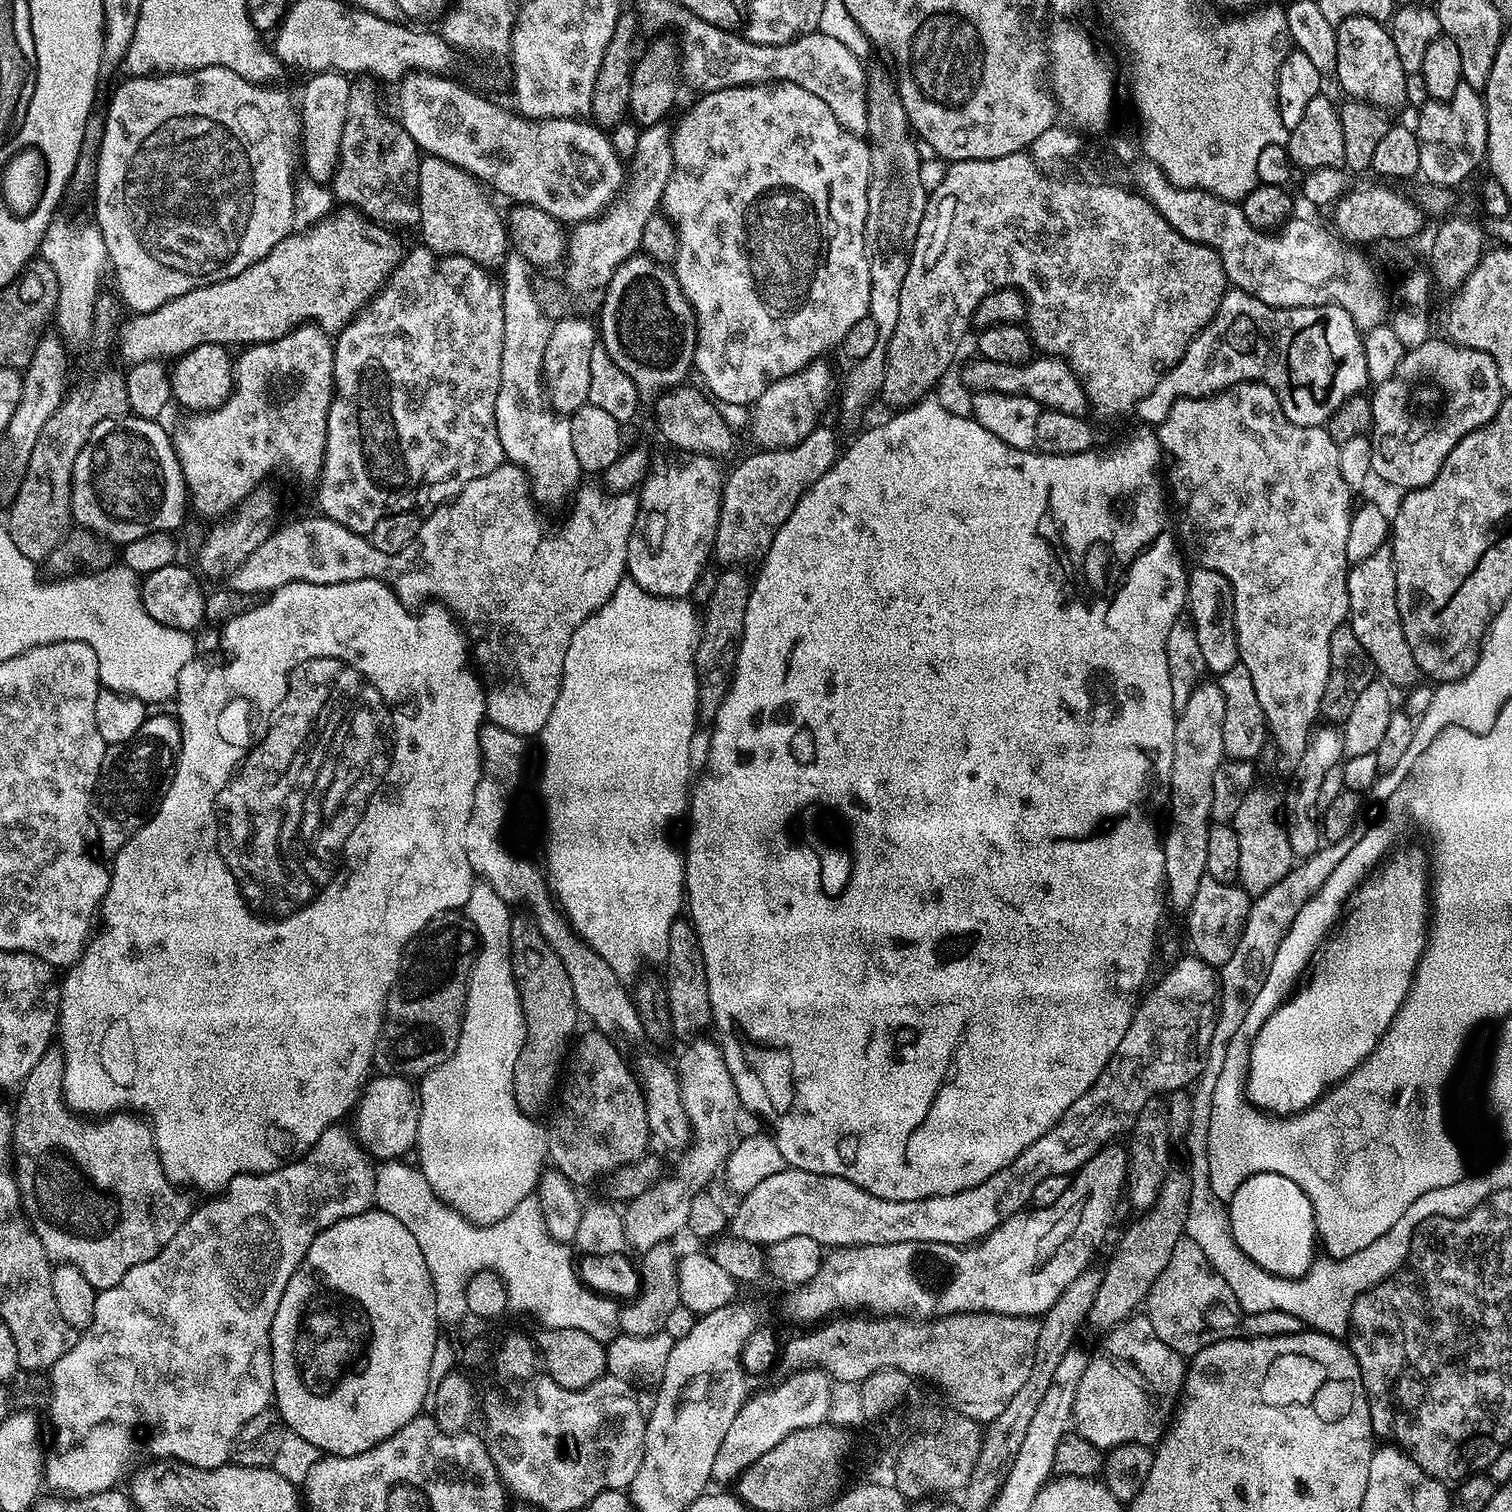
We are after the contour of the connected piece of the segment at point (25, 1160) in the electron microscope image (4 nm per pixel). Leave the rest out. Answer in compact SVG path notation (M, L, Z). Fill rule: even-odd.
M59 1047L48 1048L46 1054L42 1054L42 1058L38 1058L34 1070L30 1070L30 1074L26 1074L24 1083L19 1085L19 1092L20 1097L16 1100L12 1121L14 1177L17 1189L20 1191L20 1205L28 1223L31 1225L32 1232L38 1238L38 1242L42 1242L49 1261L56 1264L69 1264L77 1268L86 1278L86 1282L90 1282L90 1286L94 1286L98 1290L118 1286L118 1282L122 1282L122 1278L126 1278L126 1270L138 1266L142 1262L150 1262L150 1258L157 1256L168 1245L170 1238L174 1238L174 1234L178 1234L181 1226L188 1221L190 1207L188 1208L187 1198L183 1196L185 1193L173 1184L162 1170L160 1156L156 1152L156 1139L152 1136L151 1127L143 1119L132 1114L112 1114L100 1121L89 1122L87 1119L79 1118L77 1113L64 1103L64 1053L60 1051ZM75 1188L84 1188L84 1192L75 1196L72 1193Z

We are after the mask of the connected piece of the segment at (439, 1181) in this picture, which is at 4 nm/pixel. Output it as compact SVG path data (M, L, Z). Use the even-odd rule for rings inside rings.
M483 882L473 883L470 898L466 905L466 912L471 917L472 924L478 930L476 960L472 963L472 973L468 975L468 986L471 994L466 998L464 1021L454 1054L450 1054L450 1058L446 1062L438 1065L433 1072L427 1072L419 1081L420 1121L418 1122L414 1152L415 1155L420 1155L418 1167L421 1174L426 1178L426 1182L430 1182L430 1190L434 1190L436 1197L443 1204L448 1204L455 1212L464 1216L464 1219L469 1220L471 1224L483 1226L485 1224L497 1224L502 1218L506 1218L506 1214L510 1214L510 1210L514 1210L514 1206L518 1206L518 1202L522 1202L522 1198L531 1196L537 1191L540 1183L540 1173L545 1171L546 1161L548 1160L548 1133L541 1125L540 1128L536 1125L537 1121L533 1117L521 1112L519 1106L514 1102L514 1094L512 1093L514 1066L518 1062L518 1054L524 1045L524 1015L522 1014L520 999L516 993L516 983L512 977L512 959L510 958L510 922L513 913L510 911L510 905L502 898L498 898L494 889Z

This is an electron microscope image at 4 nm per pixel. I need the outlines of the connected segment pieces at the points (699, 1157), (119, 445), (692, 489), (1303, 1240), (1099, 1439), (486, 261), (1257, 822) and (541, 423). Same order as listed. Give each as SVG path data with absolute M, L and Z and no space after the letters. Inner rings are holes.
M702 1038L691 1041L693 1044L681 1054L678 1065L681 1104L691 1128L690 1143L682 1152L684 1157L669 1176L668 1173L661 1175L655 1184L649 1186L646 1194L638 1194L638 1198L627 1201L622 1212L628 1243L640 1254L650 1250L650 1246L671 1241L678 1230L687 1226L691 1199L700 1196L703 1188L711 1182L712 1175L724 1168L738 1140L736 1119L742 1113L742 1105L724 1061L724 1052L715 1039L698 1039Z
M120 418L103 420L90 430L78 458L74 462L72 475L72 519L81 529L89 533L106 536L119 546L125 546L148 532L164 531L171 533L184 520L184 507L190 504L180 460L176 456L173 437L163 428L163 423L154 420L135 421L136 428L144 432L141 438L136 432L124 429L125 421Z
M668 450L665 456L651 457L650 467L638 489L636 526L644 535L644 544L633 542L628 546L627 575L642 590L652 596L684 598L689 595L695 580L706 571L708 556L713 555L720 517L720 503L724 493L725 473L715 464L711 455L702 452Z
M1248 1174L1248 1184L1240 1184L1240 1192L1226 1205L1228 1212L1229 1228L1232 1234L1250 1234L1254 1226L1260 1228L1286 1228L1286 1238L1300 1240L1300 1252L1268 1252L1268 1256L1249 1254L1249 1258L1258 1264L1262 1270L1270 1274L1292 1274L1292 1282L1300 1282L1308 1278L1314 1268L1322 1262L1328 1262L1326 1250L1314 1244L1314 1210L1307 1206L1296 1208L1298 1193L1294 1184L1278 1176L1260 1176ZM1238 1230L1248 1232L1238 1232Z
M1132 1314L1105 1336L1108 1337L1097 1346L1096 1352L1091 1353L1089 1364L1078 1383L1071 1423L1082 1438L1101 1450L1130 1442L1155 1445L1158 1434L1167 1429L1180 1398L1180 1389L1184 1387L1185 1357L1172 1352L1170 1346L1166 1346L1166 1342L1154 1334L1154 1326L1150 1326L1144 1314Z
M425 155L418 166L416 192L420 204L419 243L438 256L465 256L482 268L495 270L510 255L510 243L505 217L496 213L487 195L485 185L466 170Z
M1253 787L1246 798L1242 798L1242 806L1238 806L1238 814L1234 814L1231 823L1238 836L1238 883L1252 898L1270 890L1294 867L1288 829L1285 821L1280 821L1280 800L1274 793L1260 787Z
M516 268L510 269L508 277L502 280L504 337L494 418L505 461L517 464L524 471L533 501L552 508L568 495L569 499L581 487L582 471L574 454L569 417L549 410L546 405L546 389L542 381L544 351L546 342L550 342L553 321L542 322L545 311L535 293L526 294L526 286L534 286L533 281Z

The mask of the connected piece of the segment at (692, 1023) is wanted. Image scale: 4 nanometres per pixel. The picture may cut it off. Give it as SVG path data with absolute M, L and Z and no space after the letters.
M677 918L669 930L669 952L666 959L668 976L666 975L666 991L668 1009L672 1023L672 1035L693 1037L702 1028L713 1023L710 1006L710 990L706 982L706 962L702 958L702 946L698 942L696 927L691 919Z

